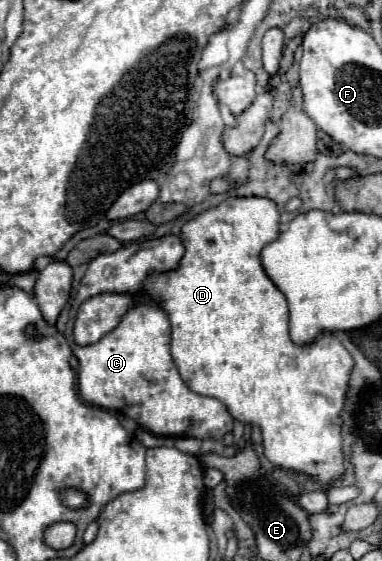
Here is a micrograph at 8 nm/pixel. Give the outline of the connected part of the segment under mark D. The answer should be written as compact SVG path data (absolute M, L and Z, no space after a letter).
M228 198L224 200L220 206L210 208L202 214L198 214L194 220L186 222L182 226L182 242L186 248L184 258L180 260L180 268L172 270L172 272L164 272L164 274L154 274L148 278L146 282L146 292L150 296L154 296L154 300L162 306L162 310L168 314L170 324L172 324L172 352L174 352L174 364L182 376L182 380L188 384L190 390L194 390L196 394L202 396L212 396L218 398L228 412L238 420L238 422L248 422L248 424L256 424L262 430L262 446L264 446L264 456L276 464L282 470L292 470L292 472L302 472L306 476L310 476L312 480L320 482L320 484L328 484L332 480L338 480L344 476L344 454L342 454L342 418L340 412L344 408L344 398L348 394L348 382L350 382L350 372L354 368L354 360L348 354L348 350L338 342L338 338L330 332L324 332L320 338L316 338L316 342L308 344L308 346L296 346L290 336L288 336L288 304L284 294L274 286L274 282L266 276L262 264L260 264L260 250L278 238L280 230L278 230L278 222L280 222L280 214L278 208L272 200L268 198Z

